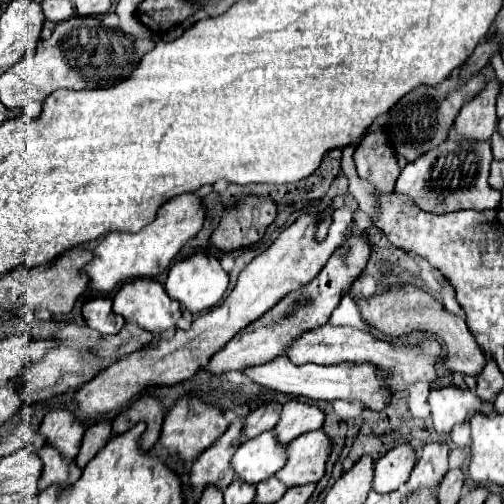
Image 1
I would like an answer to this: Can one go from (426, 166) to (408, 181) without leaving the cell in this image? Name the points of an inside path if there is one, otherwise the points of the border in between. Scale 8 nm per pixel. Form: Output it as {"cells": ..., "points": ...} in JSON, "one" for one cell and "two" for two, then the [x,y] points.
{"cells":"one","points":[[417,173]]}

